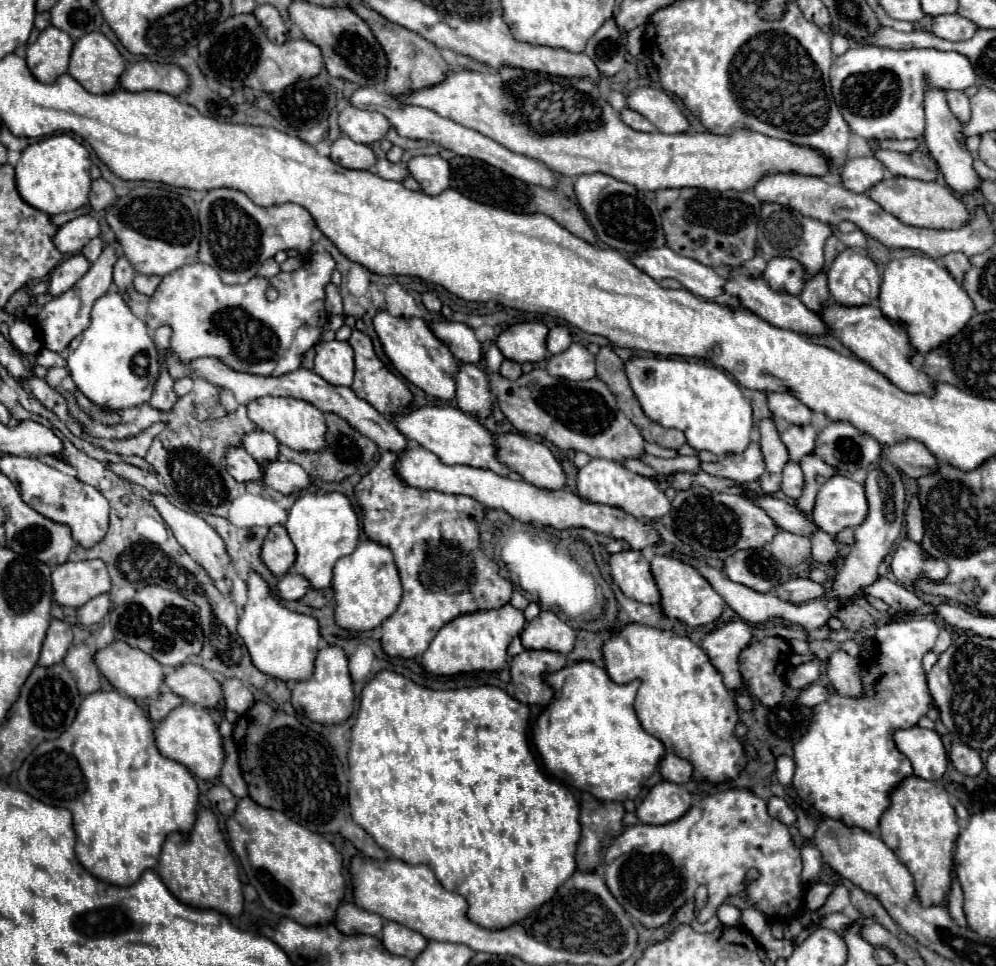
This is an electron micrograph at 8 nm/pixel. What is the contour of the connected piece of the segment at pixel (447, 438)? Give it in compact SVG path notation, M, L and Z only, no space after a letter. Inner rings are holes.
M424 406L408 414L396 416L396 428L410 440L430 452L434 452L444 464L464 464L472 468L492 470L498 476L508 476L508 466L496 458L496 438L494 434L478 422L478 418L464 414L460 408L452 406Z

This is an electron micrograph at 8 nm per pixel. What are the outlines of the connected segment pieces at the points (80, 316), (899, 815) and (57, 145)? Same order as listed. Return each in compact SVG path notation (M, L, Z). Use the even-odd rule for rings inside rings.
M108 244L100 258L90 266L90 270L62 296L58 298L52 298L48 304L42 306L42 310L38 312L36 320L40 324L40 330L44 332L44 346L52 352L62 352L70 340L74 336L78 336L88 324L90 324L90 310L92 310L92 304L104 296L108 292L108 286L112 284L112 260L116 260L116 252L118 248L114 244Z
M906 776L890 792L890 806L880 818L880 836L900 856L900 862L912 872L916 890L924 906L944 904L946 892L950 890L950 868L952 850L958 838L956 812L948 802L948 792L942 784Z
M66 134L50 136L42 142L30 144L16 164L16 190L20 198L34 208L54 216L76 210L88 204L90 192L90 156L88 150Z

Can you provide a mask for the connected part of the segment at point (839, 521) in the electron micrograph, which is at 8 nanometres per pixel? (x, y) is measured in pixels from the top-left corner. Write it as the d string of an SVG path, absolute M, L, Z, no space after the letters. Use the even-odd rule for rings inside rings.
M848 476L828 478L818 494L812 510L814 524L830 536L836 536L842 528L856 528L868 514L868 502L864 486Z

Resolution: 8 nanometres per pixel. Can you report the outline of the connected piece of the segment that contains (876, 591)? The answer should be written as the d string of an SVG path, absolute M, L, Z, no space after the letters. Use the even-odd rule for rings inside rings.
M882 576L878 580L874 580L870 586L862 588L862 592L884 600L892 610L900 610L900 608L916 610L918 606L924 604L920 598L914 596L914 592L910 592L904 586L888 580L888 578L882 578Z

